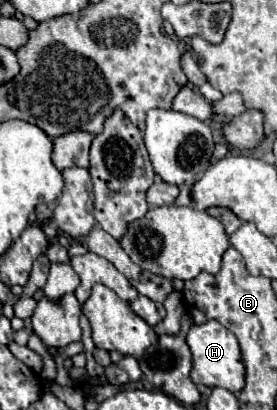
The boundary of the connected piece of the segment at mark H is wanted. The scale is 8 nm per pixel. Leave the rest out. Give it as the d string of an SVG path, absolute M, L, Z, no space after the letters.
M208 320L206 324L192 326L188 336L186 336L186 342L192 350L192 360L194 360L190 378L196 384L204 384L204 386L210 386L210 388L220 386L220 388L226 388L234 394L244 388L246 370L244 370L244 364L242 364L242 358L240 358L240 346L238 346L236 336L228 328L224 328L216 320Z

